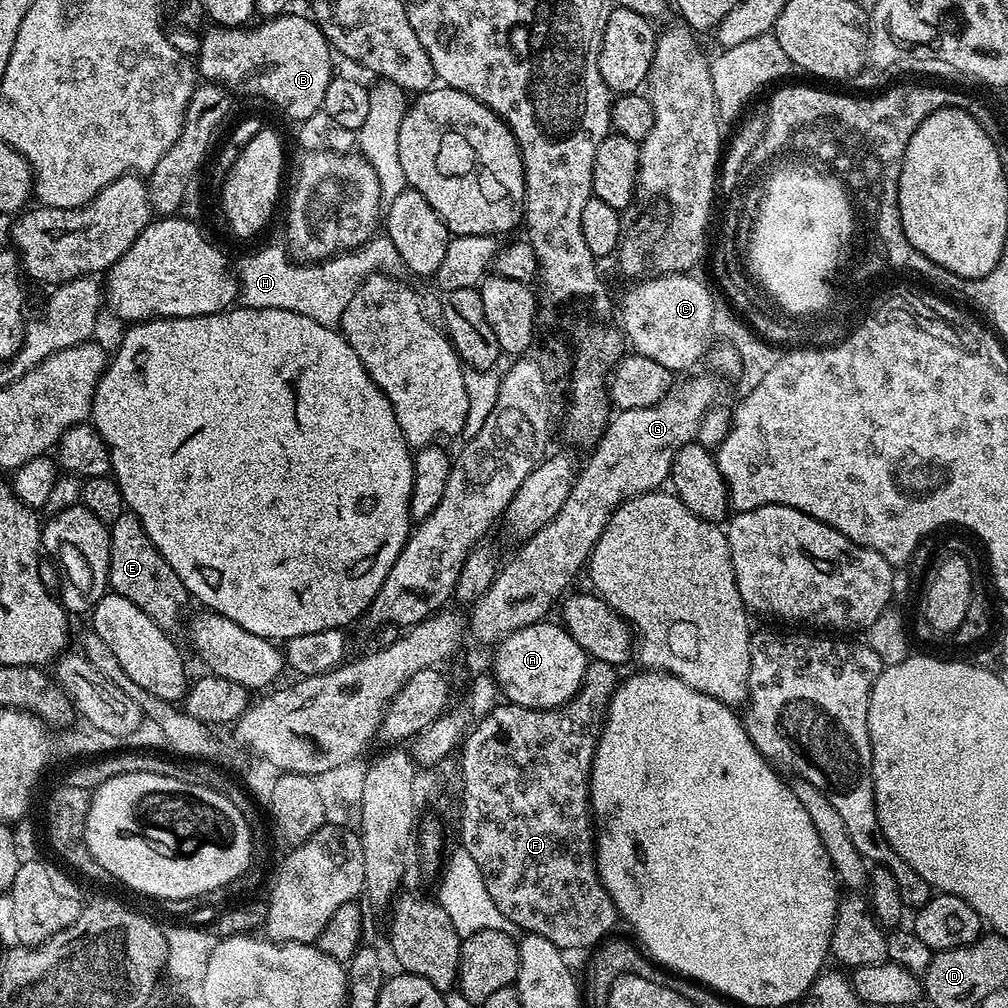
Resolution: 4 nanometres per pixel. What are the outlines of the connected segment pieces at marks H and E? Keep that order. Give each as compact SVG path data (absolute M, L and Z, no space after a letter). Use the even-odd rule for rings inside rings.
M377 234L367 240L353 252L342 252L331 256L329 260L319 262L297 262L290 255L287 247L272 244L269 248L260 248L240 260L238 268L238 300L243 307L261 308L262 310L294 310L294 314L306 314L306 318L314 318L314 322L322 322L322 326L336 328L339 325L346 306L350 306L350 298L376 272L385 272L389 276L399 277L405 271L402 254L398 254L398 246L390 242L387 234Z
M130 511L123 514L110 525L110 570L108 571L108 587L122 598L130 598L142 614L146 614L159 628L173 630L185 619L184 607L190 604L186 586L170 570L166 558L150 542L146 530L142 530L142 522Z

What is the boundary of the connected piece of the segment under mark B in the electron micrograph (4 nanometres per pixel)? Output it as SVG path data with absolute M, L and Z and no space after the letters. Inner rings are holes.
M292 15L265 19L257 28L209 27L209 32L200 36L199 75L205 81L223 84L229 90L256 91L262 99L269 100L297 122L310 118L324 107L326 86L330 86L334 75L334 49L315 20L307 15Z

